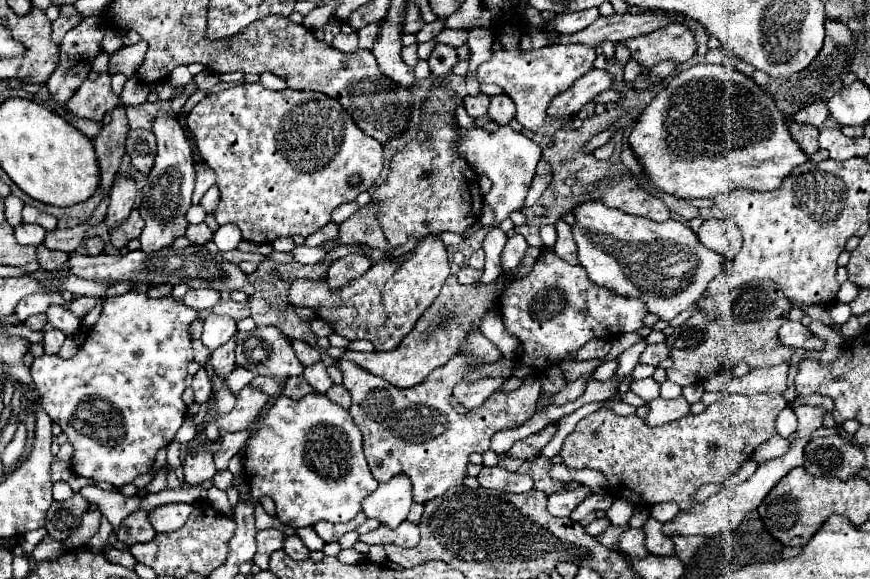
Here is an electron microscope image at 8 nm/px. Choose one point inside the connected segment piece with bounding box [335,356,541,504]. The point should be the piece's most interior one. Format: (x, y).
(431, 444)

